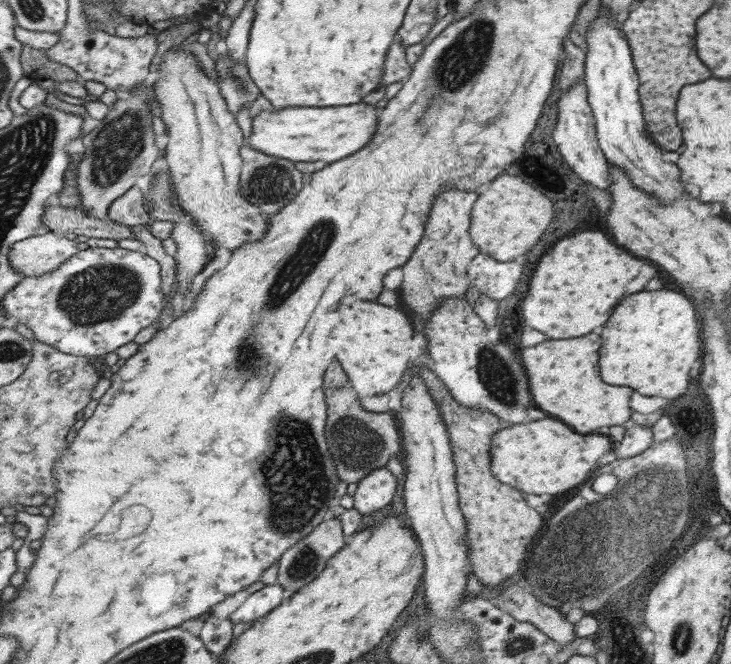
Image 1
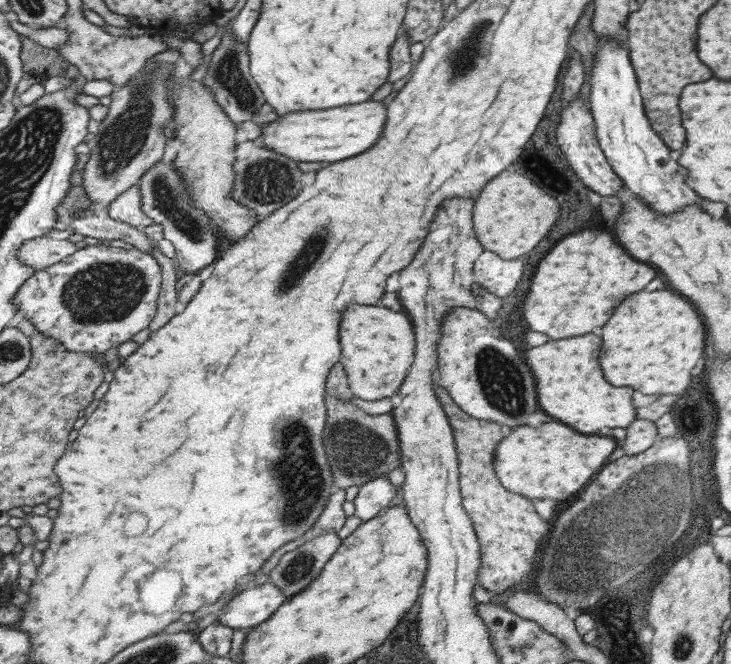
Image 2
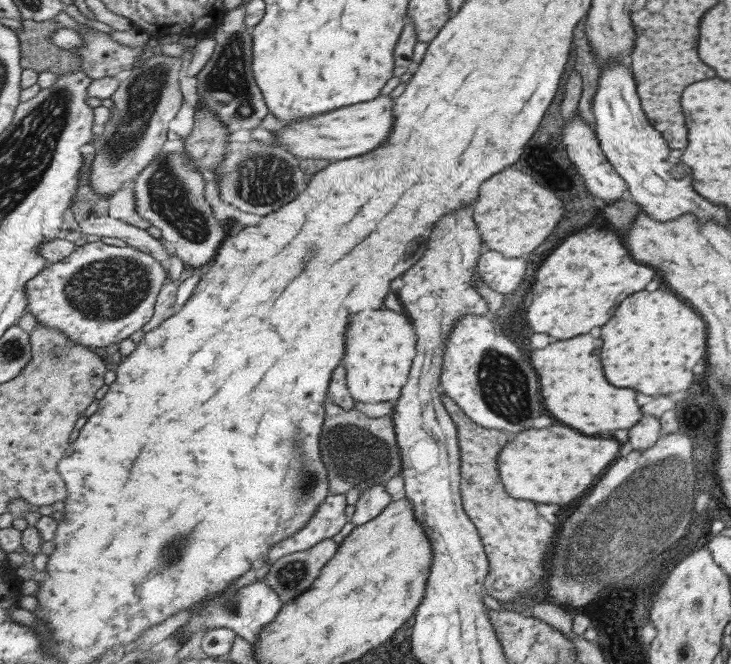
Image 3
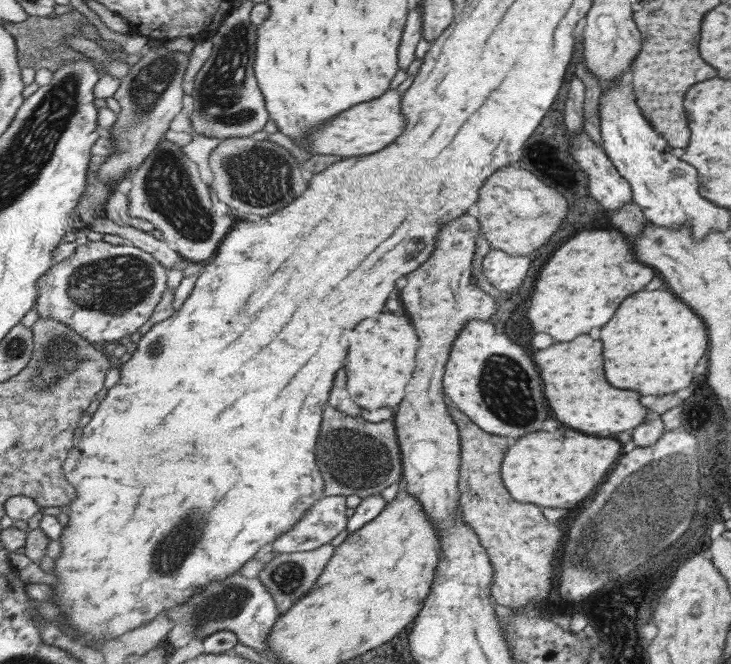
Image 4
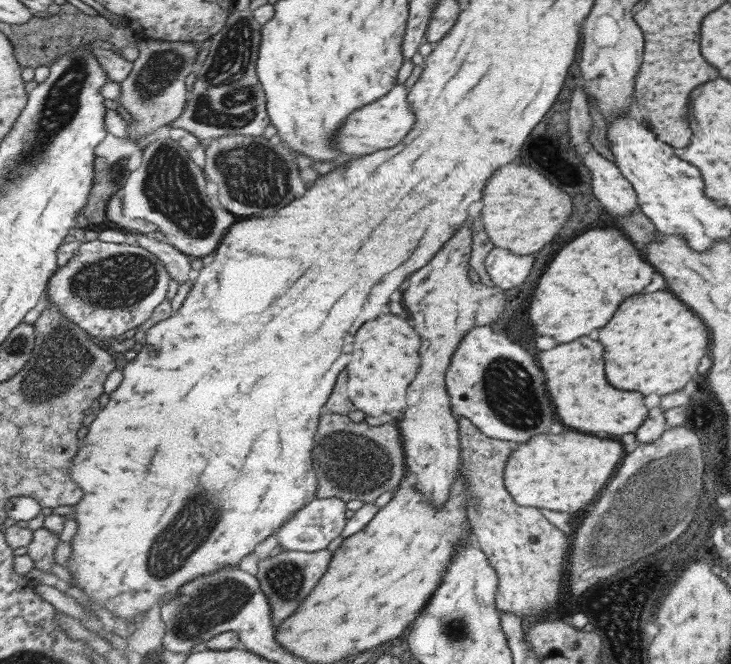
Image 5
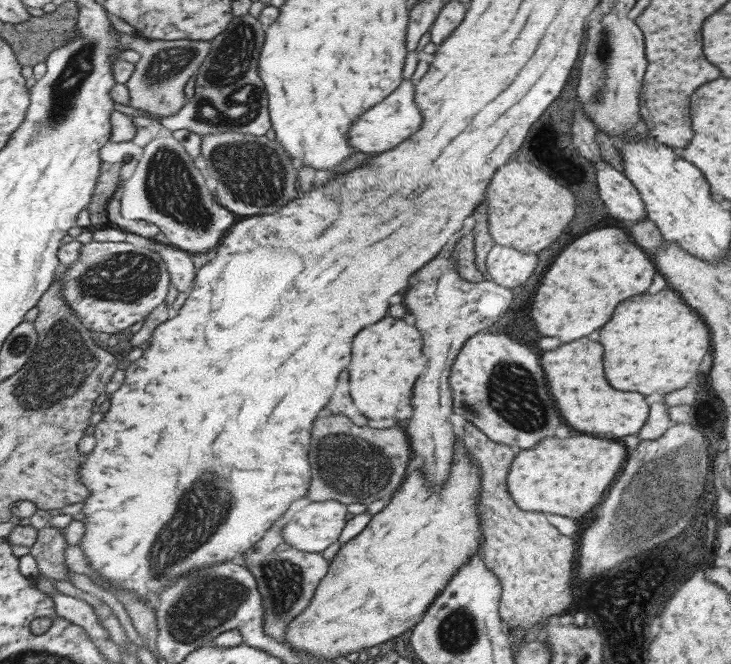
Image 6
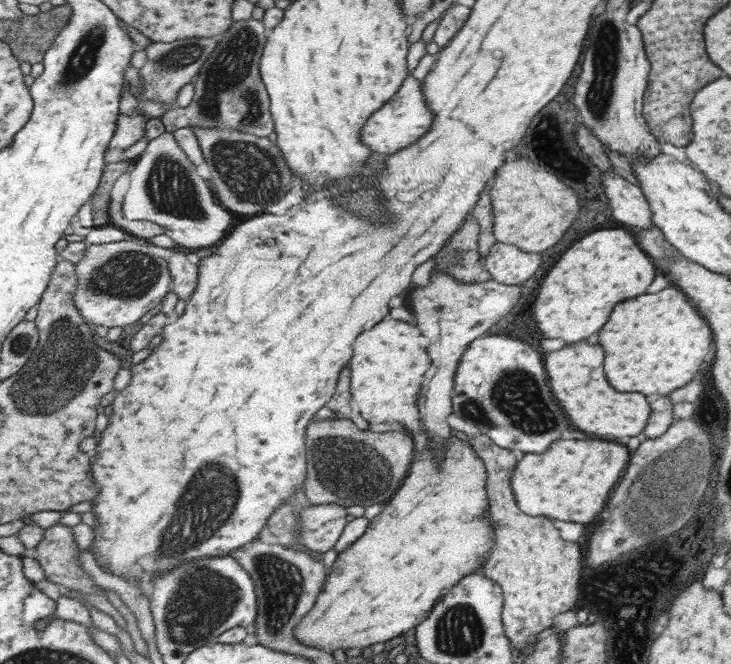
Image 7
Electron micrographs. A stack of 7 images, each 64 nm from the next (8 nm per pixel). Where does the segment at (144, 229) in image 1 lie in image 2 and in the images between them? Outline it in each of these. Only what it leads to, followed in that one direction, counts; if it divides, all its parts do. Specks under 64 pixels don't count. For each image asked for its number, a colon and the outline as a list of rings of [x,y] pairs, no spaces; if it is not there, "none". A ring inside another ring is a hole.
2: [[[159,244],[151,254],[163,266],[163,290],[161,290],[161,298],[159,298],[159,312],[149,328],[151,332],[159,332],[181,312],[179,300],[177,300],[177,280],[181,278],[181,270],[179,270],[179,266],[175,266],[177,262],[171,260],[171,256],[161,252]]]

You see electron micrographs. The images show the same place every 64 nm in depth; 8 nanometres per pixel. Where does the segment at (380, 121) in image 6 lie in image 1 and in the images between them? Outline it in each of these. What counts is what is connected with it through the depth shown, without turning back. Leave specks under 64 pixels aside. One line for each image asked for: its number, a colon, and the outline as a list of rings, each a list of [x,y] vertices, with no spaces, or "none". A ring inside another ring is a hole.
1: [[[355,104],[355,106],[333,106],[333,108],[291,108],[291,110],[275,110],[267,112],[263,110],[255,120],[253,120],[253,132],[247,140],[249,146],[253,146],[259,152],[277,156],[277,158],[287,158],[293,162],[317,162],[323,160],[327,164],[341,162],[343,158],[351,158],[357,154],[361,148],[365,148],[373,134],[377,132],[379,124],[379,114],[375,106],[365,106],[365,104]]]
2: [[[363,102],[355,106],[341,106],[335,110],[305,110],[297,114],[277,116],[269,126],[263,126],[263,136],[257,144],[291,156],[299,162],[345,162],[367,152],[379,140],[387,120],[387,106],[381,102]]]
3: [[[379,96],[371,102],[363,102],[357,106],[347,106],[343,110],[335,110],[331,114],[323,114],[317,118],[307,118],[303,122],[295,122],[291,126],[283,126],[277,132],[279,146],[287,148],[291,154],[299,158],[325,158],[333,162],[343,162],[349,158],[359,158],[377,150],[393,132],[393,100],[389,96]]]
4: [[[389,90],[381,98],[373,102],[363,102],[349,112],[343,112],[337,120],[327,122],[327,126],[321,126],[309,140],[311,148],[305,148],[315,154],[331,154],[331,156],[341,156],[341,158],[359,158],[359,156],[369,156],[375,154],[387,146],[391,146],[405,130],[407,120],[401,114],[401,94],[395,90]]]
5: [[[399,84],[395,86],[395,90],[385,94],[381,100],[359,108],[359,112],[351,114],[343,130],[335,136],[335,146],[343,150],[345,154],[355,154],[355,156],[367,156],[367,154],[375,154],[379,150],[397,146],[415,124],[415,114],[409,108],[407,94],[409,90],[405,90],[405,86]]]

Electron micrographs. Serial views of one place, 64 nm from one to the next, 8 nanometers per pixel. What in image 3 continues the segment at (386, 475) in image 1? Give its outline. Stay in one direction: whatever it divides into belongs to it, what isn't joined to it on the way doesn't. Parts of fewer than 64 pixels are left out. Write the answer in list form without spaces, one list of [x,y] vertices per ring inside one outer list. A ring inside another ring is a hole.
[[[375,484],[371,488],[365,488],[363,492],[359,492],[359,500],[355,502],[355,514],[353,514],[353,524],[355,528],[377,518],[395,498],[391,498],[385,492],[385,484]]]

